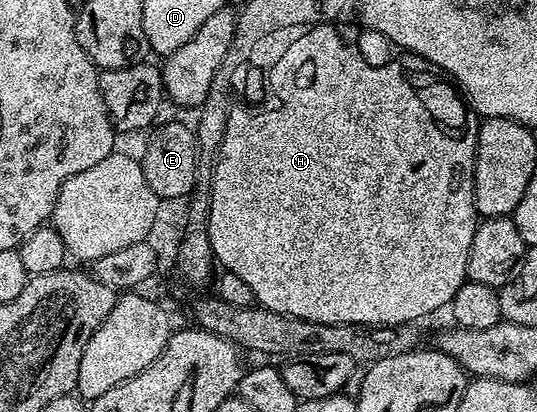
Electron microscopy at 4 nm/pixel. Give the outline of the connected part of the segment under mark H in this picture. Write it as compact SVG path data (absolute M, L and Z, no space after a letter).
M336 22L320 23L311 29L311 33L303 33L303 37L299 37L299 41L295 41L295 45L291 45L291 49L287 49L287 53L283 53L283 57L279 57L279 61L275 61L275 65L269 68L267 72L269 87L273 90L274 101L277 102L274 107L269 107L266 111L257 111L254 115L247 116L246 119L241 111L236 111L227 121L227 133L223 137L223 145L217 155L217 162L213 164L213 186L209 189L209 218L207 220L209 244L213 250L214 260L224 270L235 273L235 277L240 277L251 288L254 300L267 311L289 315L293 319L326 323L327 325L336 323L354 323L368 327L394 327L400 323L413 325L418 322L416 319L425 319L428 315L435 314L440 307L448 308L453 302L455 293L459 293L461 286L467 282L465 278L467 257L471 253L471 241L475 237L475 229L479 222L477 206L473 204L473 162L477 156L477 127L473 125L469 127L470 112L467 110L467 103L462 92L432 63L425 62L419 55L405 53L400 56L401 63L385 63L382 67L372 67L345 40L344 33L337 27L339 26Z

